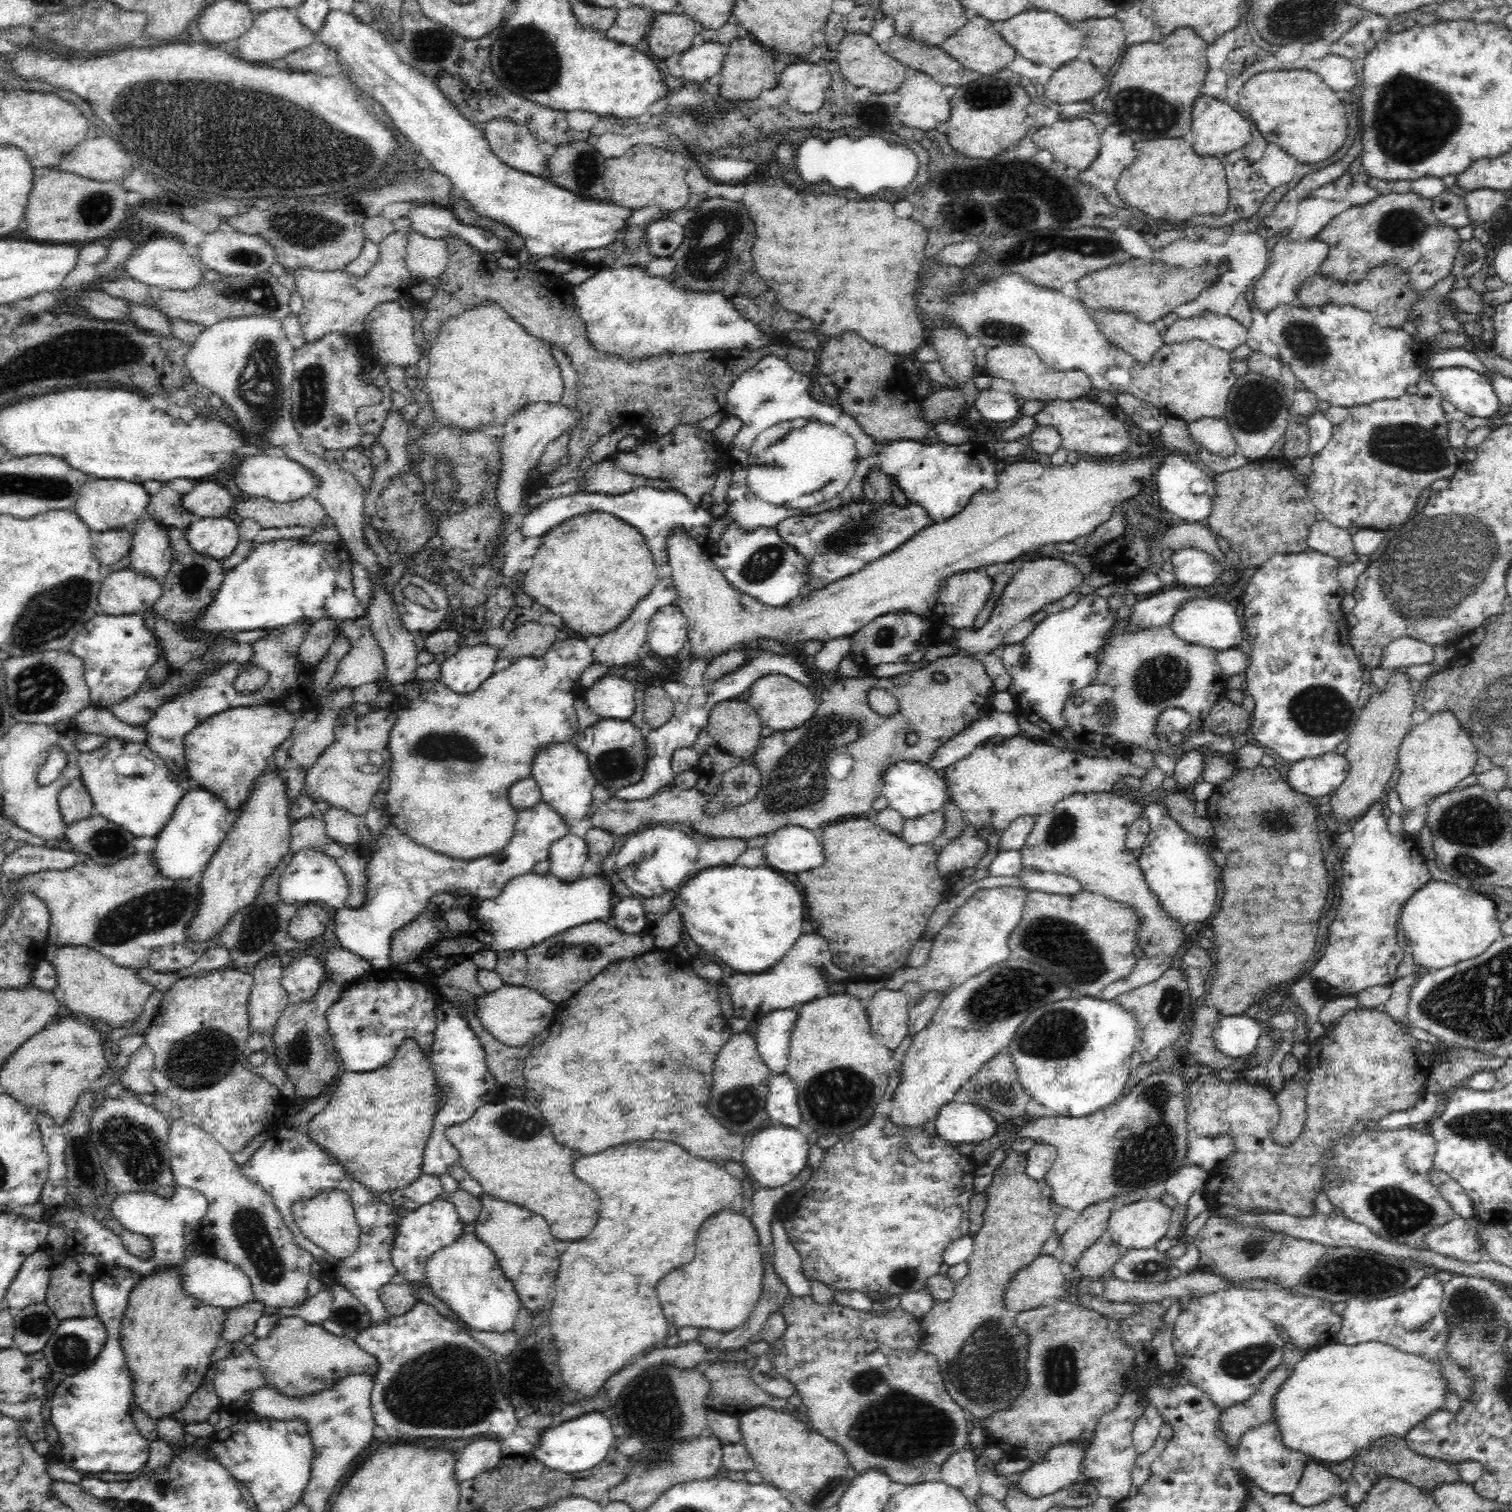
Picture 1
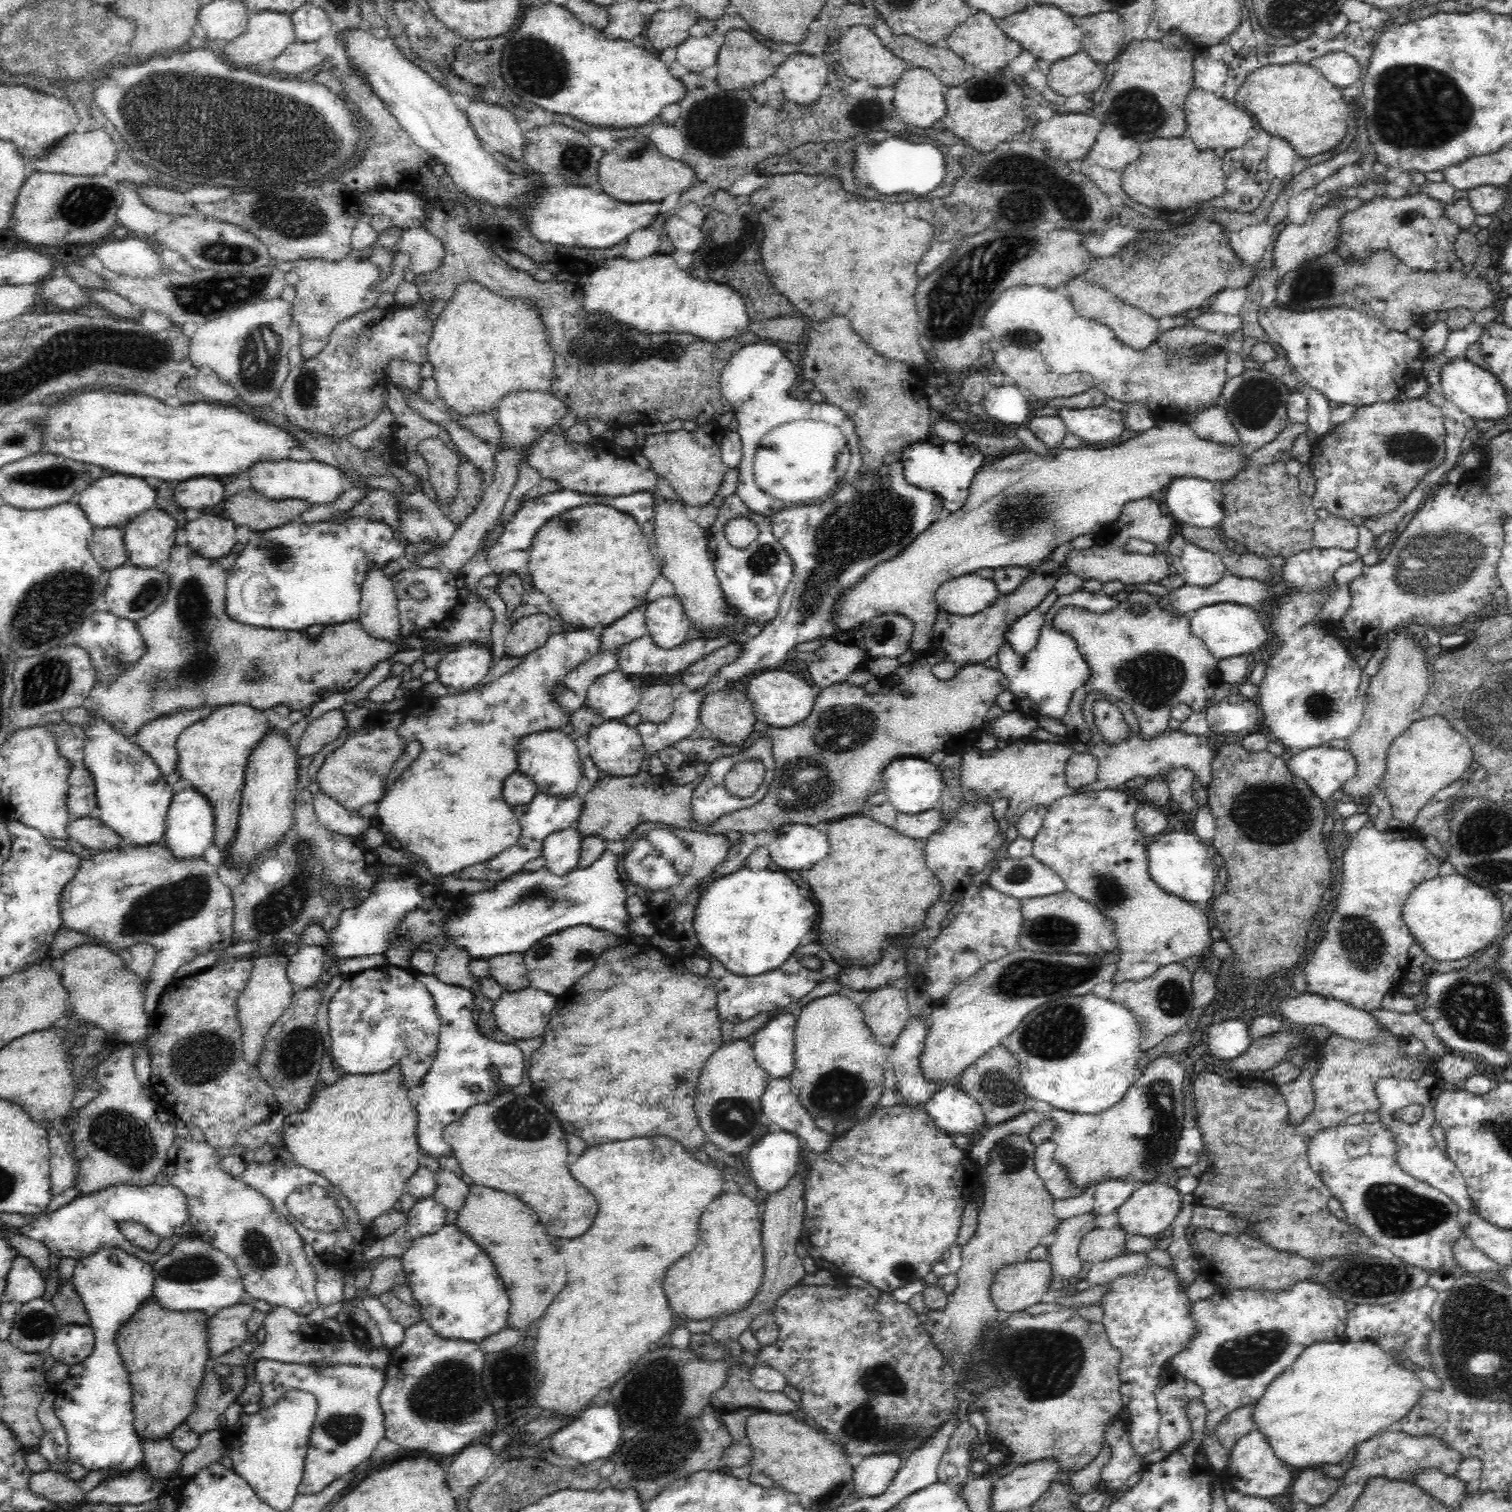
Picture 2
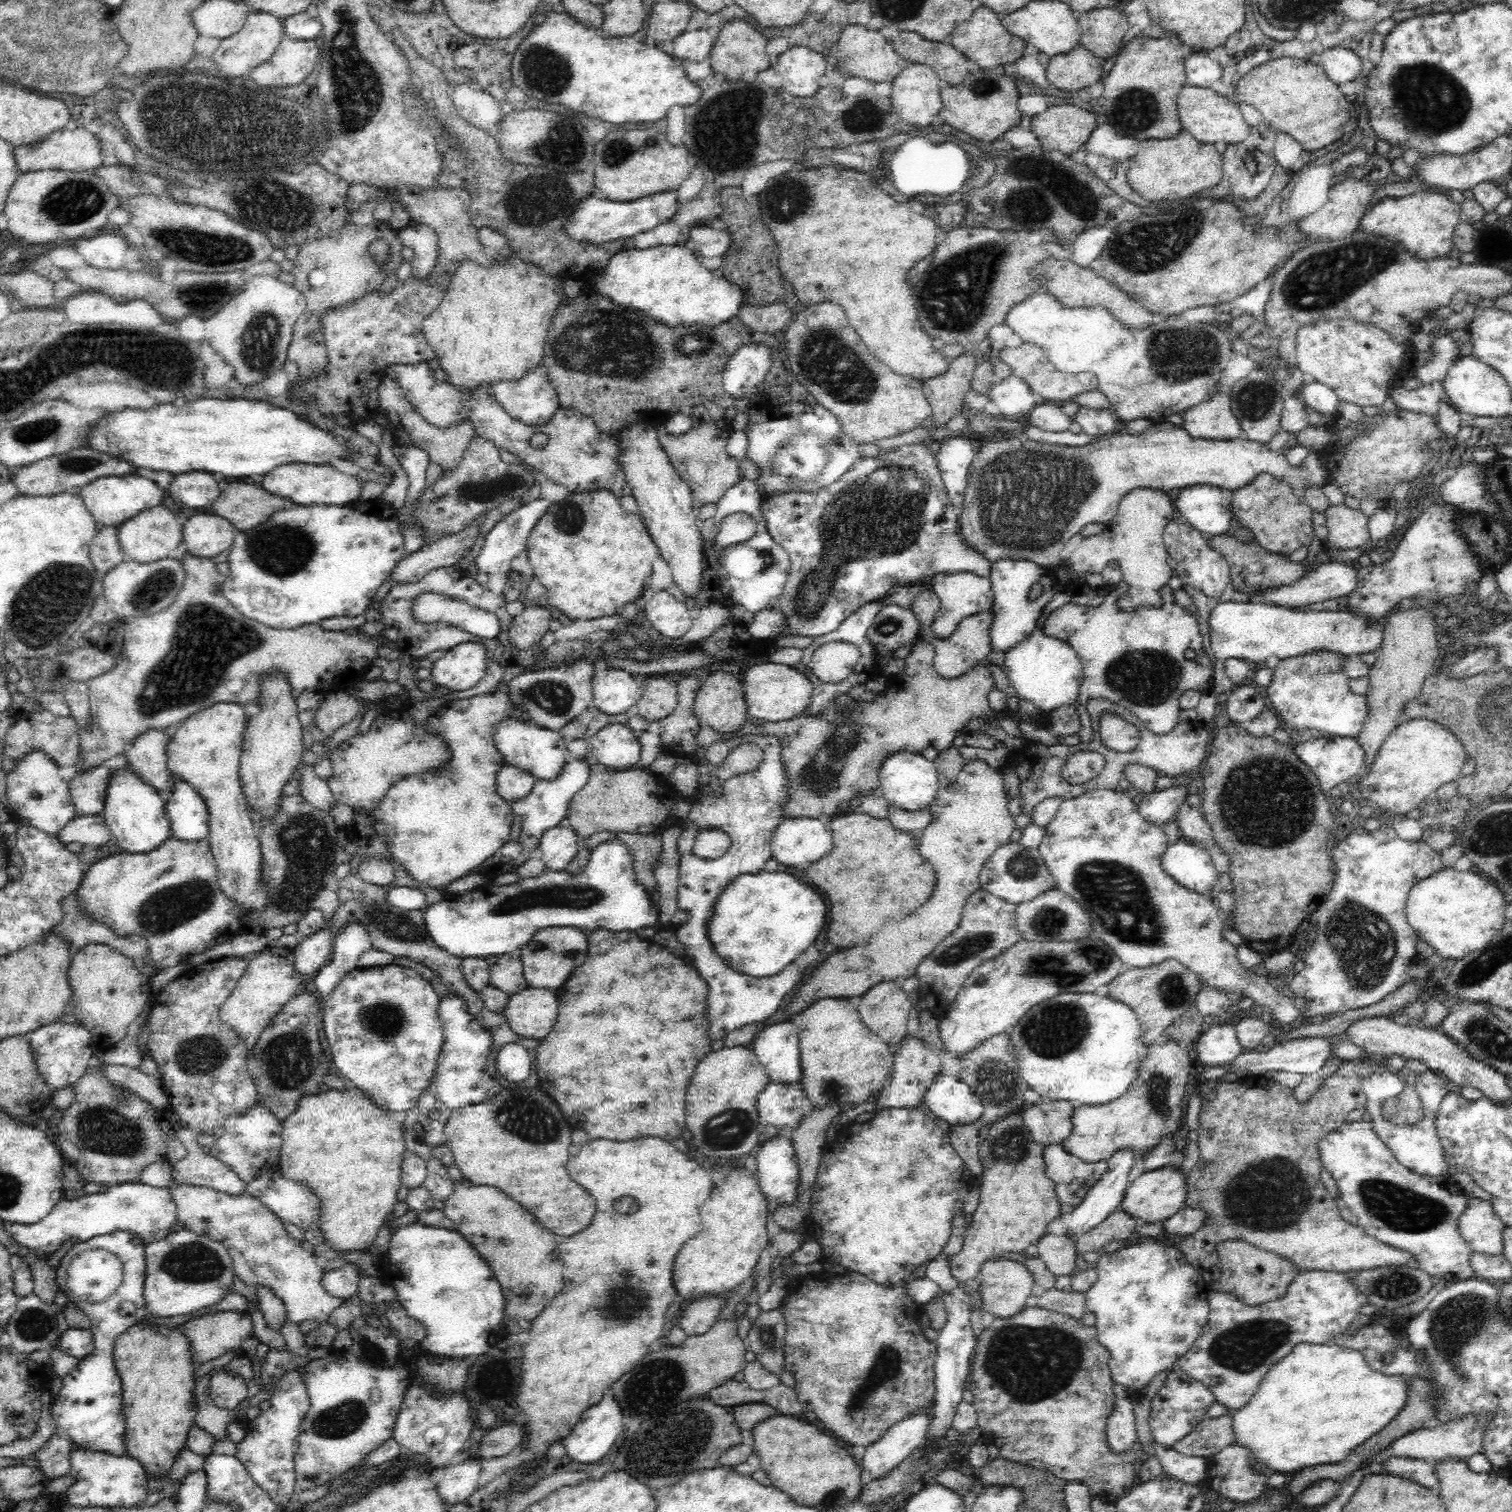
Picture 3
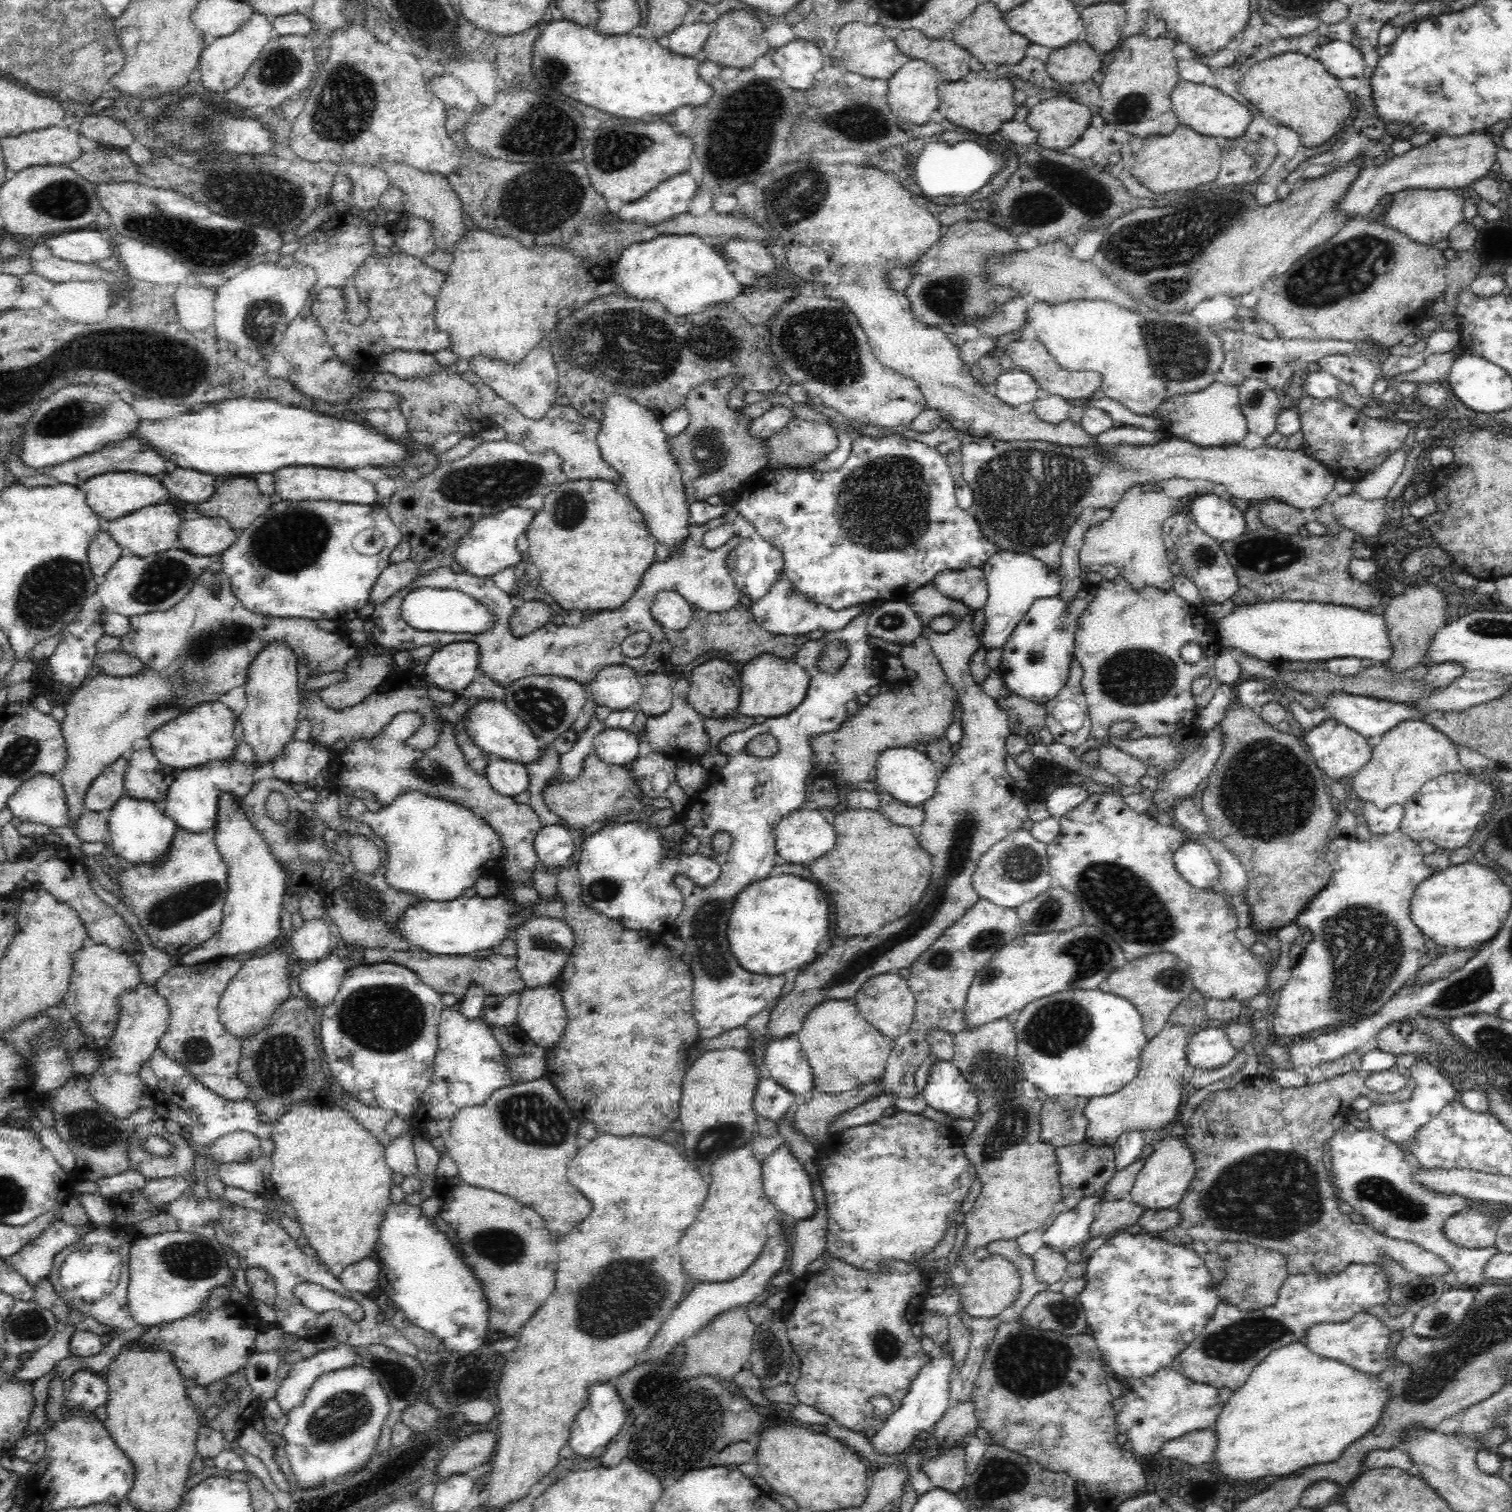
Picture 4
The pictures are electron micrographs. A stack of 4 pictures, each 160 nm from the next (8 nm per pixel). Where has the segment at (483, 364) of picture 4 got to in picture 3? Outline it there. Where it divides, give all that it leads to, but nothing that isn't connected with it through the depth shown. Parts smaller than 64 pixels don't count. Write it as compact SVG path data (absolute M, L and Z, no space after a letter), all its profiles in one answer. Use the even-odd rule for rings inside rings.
M542 363L532 367L521 379L497 382L490 386L490 389L510 417L530 426L546 424L562 408L557 392L550 385L548 374Z

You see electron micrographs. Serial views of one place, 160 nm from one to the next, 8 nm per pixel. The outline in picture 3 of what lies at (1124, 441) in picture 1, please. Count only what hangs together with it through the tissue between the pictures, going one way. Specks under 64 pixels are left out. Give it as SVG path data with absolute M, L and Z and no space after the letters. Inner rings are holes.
M1079 407L1070 420L1076 422L1078 426L1086 433L1095 439L1102 436L1112 434L1118 417L1112 409L1091 409L1089 407Z

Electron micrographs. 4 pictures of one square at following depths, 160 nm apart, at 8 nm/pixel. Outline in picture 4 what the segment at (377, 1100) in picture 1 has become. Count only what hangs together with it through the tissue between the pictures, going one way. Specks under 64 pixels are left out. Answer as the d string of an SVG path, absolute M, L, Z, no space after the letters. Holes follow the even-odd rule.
M307 1101L293 1102L291 1109L272 1124L271 1140L275 1149L269 1183L276 1188L276 1195L295 1210L303 1236L317 1252L316 1258L327 1268L332 1264L345 1268L365 1259L378 1241L384 1211L391 1205L393 1171L385 1160L386 1146L346 1109Z

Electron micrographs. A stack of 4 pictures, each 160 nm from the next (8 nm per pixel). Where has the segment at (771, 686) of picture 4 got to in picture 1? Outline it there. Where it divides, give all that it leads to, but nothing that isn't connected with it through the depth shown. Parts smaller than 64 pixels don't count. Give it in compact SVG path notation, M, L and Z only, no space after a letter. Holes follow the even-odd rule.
M781 673L759 678L749 691L750 698L746 701L747 704L756 710L763 727L772 728L774 732L796 730L804 726L814 717L817 710L817 702L814 701L809 688Z

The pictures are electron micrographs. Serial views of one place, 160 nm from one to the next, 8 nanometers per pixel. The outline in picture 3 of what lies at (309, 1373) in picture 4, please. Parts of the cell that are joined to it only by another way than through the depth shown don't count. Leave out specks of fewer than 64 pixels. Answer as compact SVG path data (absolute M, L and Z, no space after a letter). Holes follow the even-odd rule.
M304 1368L286 1371L286 1374L283 1374L275 1384L272 1394L268 1398L270 1400L269 1408L261 1411L255 1418L245 1419L244 1423L241 1422L241 1425L244 1426L244 1438L236 1443L238 1452L235 1457L241 1459L245 1469L249 1471L250 1477L270 1495L273 1503L278 1507L285 1507L294 1494L296 1484L294 1457L298 1446L299 1427L311 1409L310 1395L307 1393L302 1377L304 1377Z

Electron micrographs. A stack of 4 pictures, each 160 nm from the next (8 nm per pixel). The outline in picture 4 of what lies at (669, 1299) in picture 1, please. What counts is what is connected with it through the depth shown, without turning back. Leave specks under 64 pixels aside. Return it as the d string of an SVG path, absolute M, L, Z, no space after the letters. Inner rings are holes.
M744 1145L743 1147L735 1148L733 1151L727 1151L726 1154L715 1159L711 1168L712 1184L710 1184L708 1198L706 1198L706 1202L704 1202L704 1206L702 1206L702 1212L698 1214L698 1218L696 1218L694 1226L690 1226L690 1230L686 1230L686 1234L682 1236L682 1240L680 1240L680 1248L678 1248L678 1252L680 1252L680 1256L682 1256L682 1268L692 1276L692 1278L688 1278L689 1283L690 1280L694 1280L694 1284L696 1284L696 1282L721 1283L738 1278L758 1258L758 1255L762 1252L764 1246L766 1246L768 1242L768 1226L770 1226L770 1222L772 1222L772 1220L777 1219L779 1216L777 1209L765 1196L765 1192L763 1191L763 1181L762 1178L760 1178L760 1162L752 1156L752 1148L750 1148L750 1146Z

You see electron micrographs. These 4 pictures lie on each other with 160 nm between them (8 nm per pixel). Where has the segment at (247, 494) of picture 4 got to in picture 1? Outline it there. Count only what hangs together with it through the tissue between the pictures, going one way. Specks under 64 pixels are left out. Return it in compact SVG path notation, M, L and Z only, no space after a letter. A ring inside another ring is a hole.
M310 494L295 501L272 502L264 497L248 497L236 504L236 514L242 518L253 518L259 528L282 528L310 526L319 529L327 512L318 502L317 495Z

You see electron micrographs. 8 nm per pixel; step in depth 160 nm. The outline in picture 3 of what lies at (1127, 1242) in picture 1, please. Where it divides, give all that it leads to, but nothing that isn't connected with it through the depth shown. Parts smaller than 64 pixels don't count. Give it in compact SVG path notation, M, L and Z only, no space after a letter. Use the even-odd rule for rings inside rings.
M1162 1167L1162 1170L1145 1172L1134 1182L1130 1183L1121 1208L1124 1213L1129 1214L1133 1219L1140 1218L1147 1224L1163 1223L1185 1207L1187 1193L1184 1176L1178 1170Z

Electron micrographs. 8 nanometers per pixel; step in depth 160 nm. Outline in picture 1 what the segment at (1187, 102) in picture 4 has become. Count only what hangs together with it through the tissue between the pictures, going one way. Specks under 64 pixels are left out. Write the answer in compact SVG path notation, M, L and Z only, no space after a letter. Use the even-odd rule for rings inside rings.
M1198 95L1193 104L1192 136L1188 134L1196 154L1216 157L1217 154L1230 154L1246 146L1250 140L1250 122L1246 121L1237 108L1231 107L1223 98L1217 99L1206 95Z

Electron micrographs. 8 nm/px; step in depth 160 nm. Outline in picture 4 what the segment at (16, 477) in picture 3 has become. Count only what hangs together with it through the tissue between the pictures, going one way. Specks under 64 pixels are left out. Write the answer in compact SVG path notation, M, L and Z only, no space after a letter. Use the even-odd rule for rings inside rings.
M127 438L124 441L110 442L106 447L96 450L84 457L76 457L72 461L62 462L61 465L39 470L42 475L53 478L62 484L78 486L81 480L86 481L94 475L108 474L110 471L137 471L138 474L156 475L164 471L166 460L150 445L140 439Z

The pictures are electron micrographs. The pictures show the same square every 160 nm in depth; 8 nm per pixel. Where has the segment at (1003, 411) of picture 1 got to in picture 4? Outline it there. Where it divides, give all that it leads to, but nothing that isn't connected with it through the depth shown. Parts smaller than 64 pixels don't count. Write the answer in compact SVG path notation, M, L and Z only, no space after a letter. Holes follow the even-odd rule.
M1018 368L1003 371L992 389L1002 402L1014 408L1020 404L1033 403L1042 395L1034 377Z

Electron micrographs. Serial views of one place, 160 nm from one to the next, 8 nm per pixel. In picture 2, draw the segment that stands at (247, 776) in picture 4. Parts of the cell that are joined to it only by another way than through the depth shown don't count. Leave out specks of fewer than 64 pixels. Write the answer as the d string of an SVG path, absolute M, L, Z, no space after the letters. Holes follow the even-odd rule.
M196 789L176 793L166 815L166 831L162 843L166 844L178 859L199 859L204 851L214 845L215 816L208 799Z

